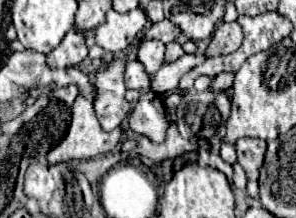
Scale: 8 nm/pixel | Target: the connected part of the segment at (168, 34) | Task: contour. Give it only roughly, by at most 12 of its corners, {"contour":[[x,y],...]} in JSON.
{"contour":[[167,19],[143,35],[143,39],[159,39],[171,43],[179,37],[177,27]]}

